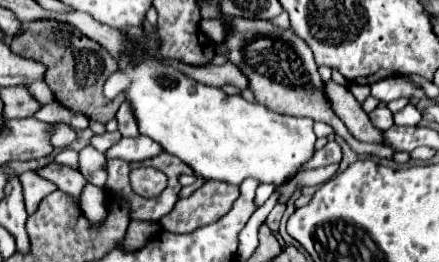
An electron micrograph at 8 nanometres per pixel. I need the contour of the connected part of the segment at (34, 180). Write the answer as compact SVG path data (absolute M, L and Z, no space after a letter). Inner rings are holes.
M24 172L20 176L20 182L22 182L22 192L24 192L24 206L26 206L26 212L28 214L34 214L40 200L44 196L48 196L50 192L56 190L56 184L52 184L50 180L38 176L36 172Z

